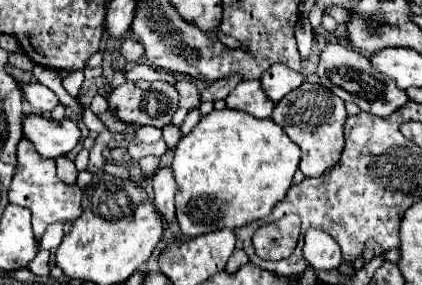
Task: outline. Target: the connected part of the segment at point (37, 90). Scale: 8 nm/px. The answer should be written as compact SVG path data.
M38 82L20 84L20 90L22 90L24 98L30 102L30 106L40 110L40 112L52 112L60 104L58 96L50 88L46 88L46 86L38 84Z

